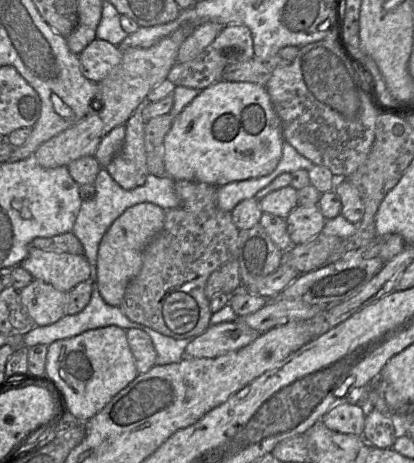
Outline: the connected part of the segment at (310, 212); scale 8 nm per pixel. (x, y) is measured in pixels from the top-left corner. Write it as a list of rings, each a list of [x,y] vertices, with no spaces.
[[[318,205],[297,206],[285,220],[293,245],[304,244],[315,238],[322,232],[326,222]]]

